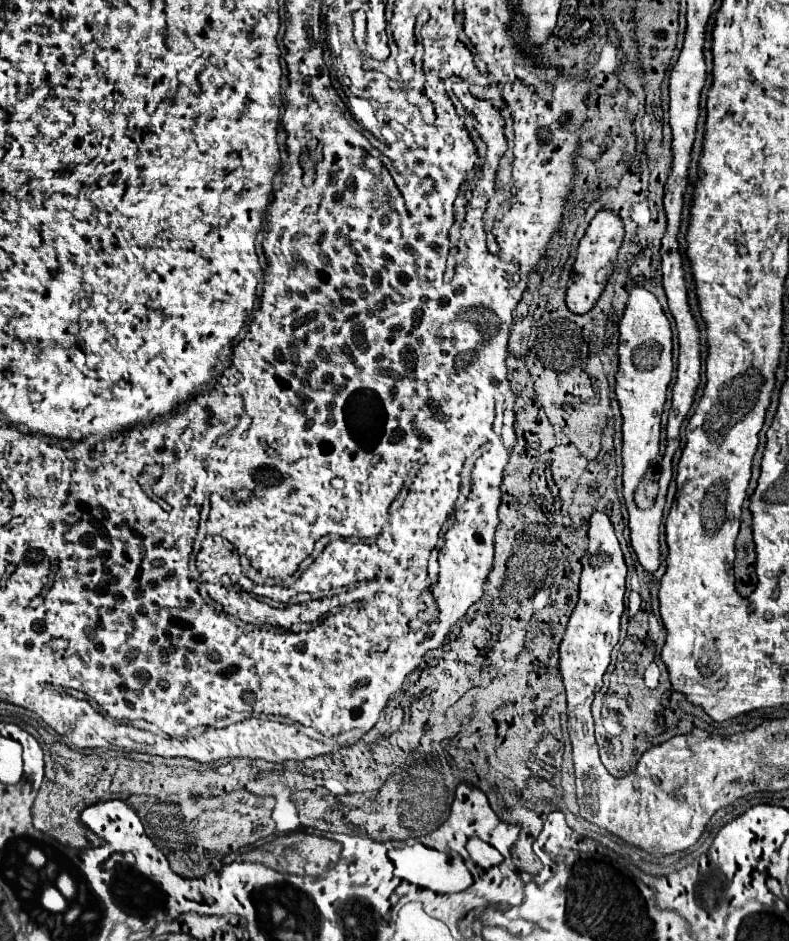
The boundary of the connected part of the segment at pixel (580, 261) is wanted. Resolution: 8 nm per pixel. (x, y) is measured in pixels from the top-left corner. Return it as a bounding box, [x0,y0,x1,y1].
[565,210,623,314]

